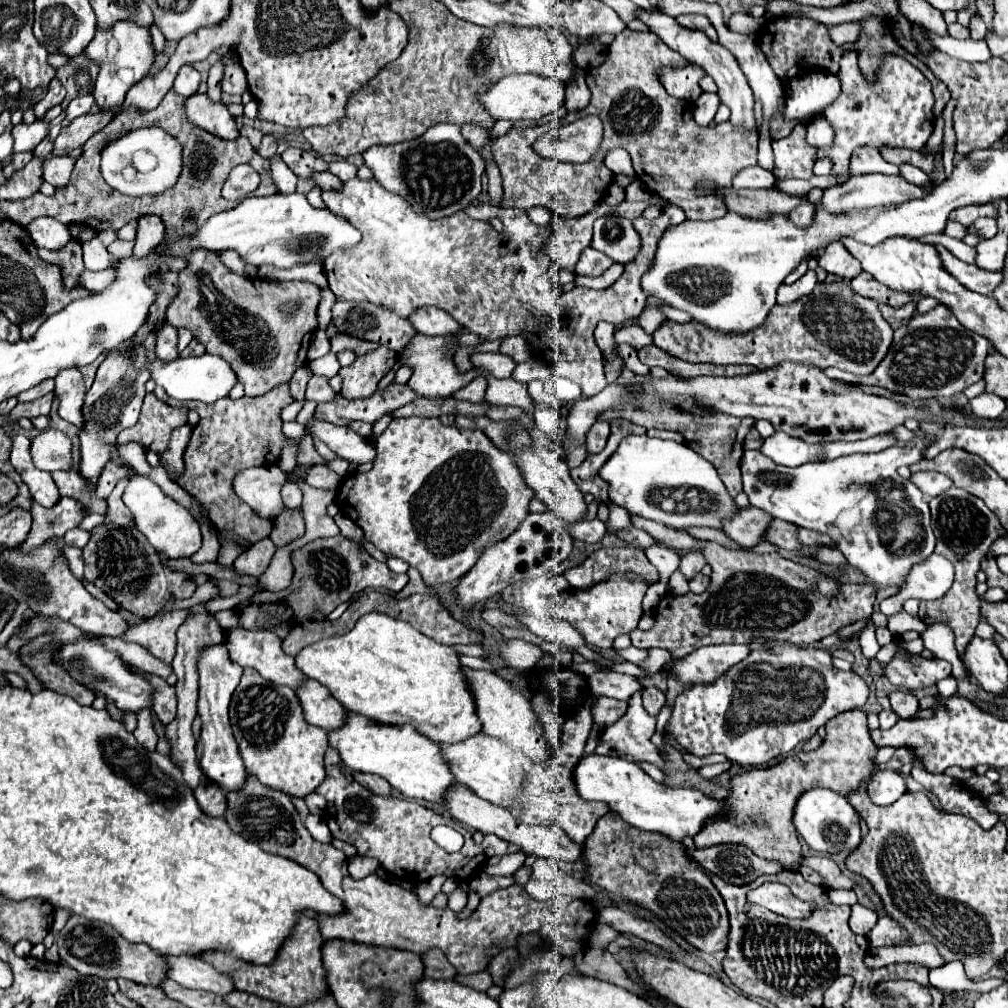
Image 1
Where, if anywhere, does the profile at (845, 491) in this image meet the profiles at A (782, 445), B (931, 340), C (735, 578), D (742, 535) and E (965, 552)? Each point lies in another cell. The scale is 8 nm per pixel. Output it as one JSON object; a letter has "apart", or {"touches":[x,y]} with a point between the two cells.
{"A":{"touches":[821,460]},"B":{"touches":[932,397]},"C":{"touches":[871,584]},"D":{"touches":[764,510]},"E":{"touches":[930,525]}}

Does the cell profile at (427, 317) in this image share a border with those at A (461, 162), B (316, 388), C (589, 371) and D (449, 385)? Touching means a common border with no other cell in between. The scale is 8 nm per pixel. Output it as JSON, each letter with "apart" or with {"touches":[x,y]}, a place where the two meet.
{"A":"apart","B":"apart","C":{"touches":[440,309]},"D":{"touches":[433,335]}}

